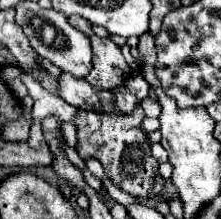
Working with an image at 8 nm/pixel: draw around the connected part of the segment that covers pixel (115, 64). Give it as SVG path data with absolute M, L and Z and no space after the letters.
M68 17L68 21L72 27L88 35L92 41L92 51L94 51L92 73L88 73L84 81L88 81L92 87L98 89L116 89L118 85L122 85L130 77L130 67L120 47L114 45L108 37L94 35L90 23L84 21L84 17Z

